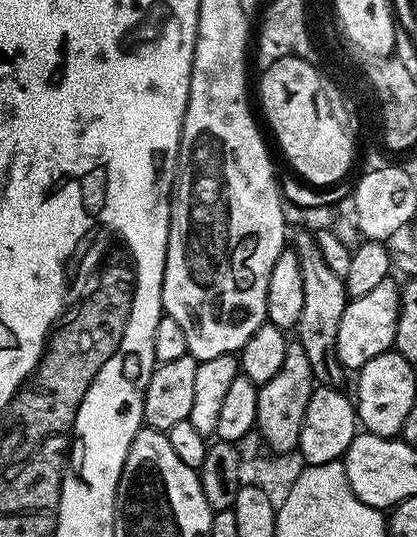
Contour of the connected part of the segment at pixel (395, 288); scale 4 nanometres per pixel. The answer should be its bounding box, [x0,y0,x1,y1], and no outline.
[337,278,401,372]

